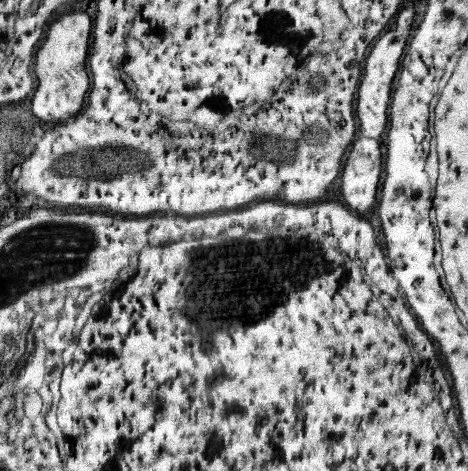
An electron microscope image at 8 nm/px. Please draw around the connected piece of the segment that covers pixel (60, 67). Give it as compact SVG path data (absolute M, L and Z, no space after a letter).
M70 12L50 24L46 32L48 40L44 40L42 48L38 50L34 64L38 88L32 98L32 112L38 118L46 122L58 122L58 120L68 120L82 110L84 98L90 90L90 76L86 72L90 34L92 34L92 20L86 12Z

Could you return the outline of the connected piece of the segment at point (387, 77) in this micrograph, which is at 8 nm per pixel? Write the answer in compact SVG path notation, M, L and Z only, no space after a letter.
M404 8L402 12L398 12L396 20L394 20L394 30L390 28L388 32L384 32L372 46L372 52L366 56L366 66L364 66L364 76L358 88L358 106L356 106L356 114L360 120L358 132L360 136L366 138L380 138L382 130L386 130L388 125L388 104L390 104L390 94L392 94L392 82L394 76L398 72L400 66L400 58L404 54L405 45L408 44L412 26L414 26L414 18L416 18L416 11L414 8Z

